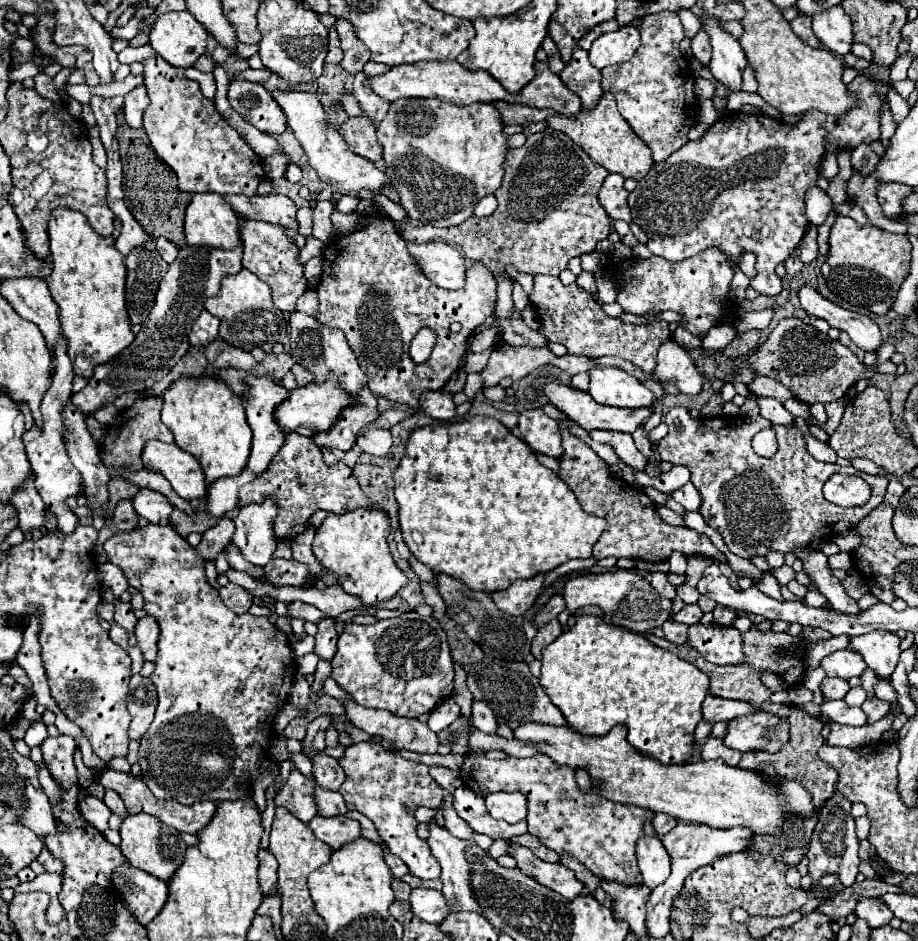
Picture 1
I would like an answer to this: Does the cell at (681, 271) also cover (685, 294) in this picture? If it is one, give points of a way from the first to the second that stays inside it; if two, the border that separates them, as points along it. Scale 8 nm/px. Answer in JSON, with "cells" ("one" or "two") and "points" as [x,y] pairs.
{"cells":"one","points":[[689,283]]}

